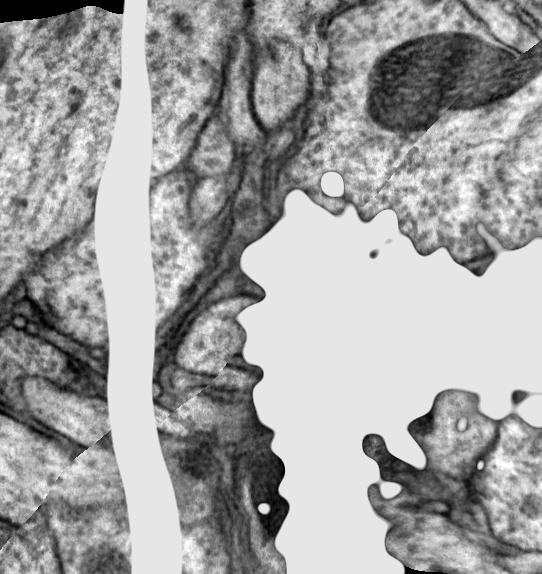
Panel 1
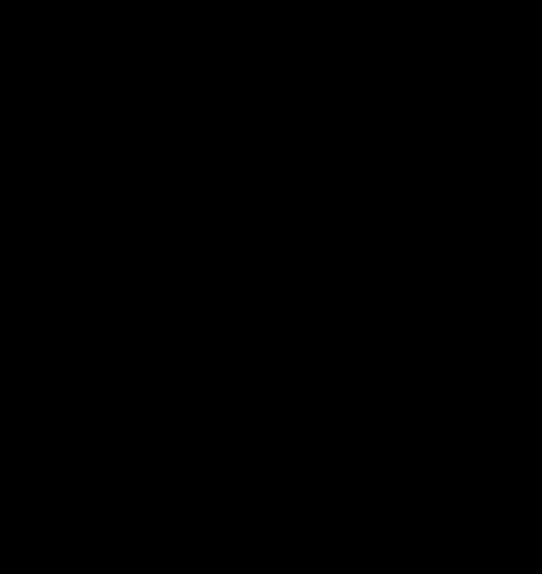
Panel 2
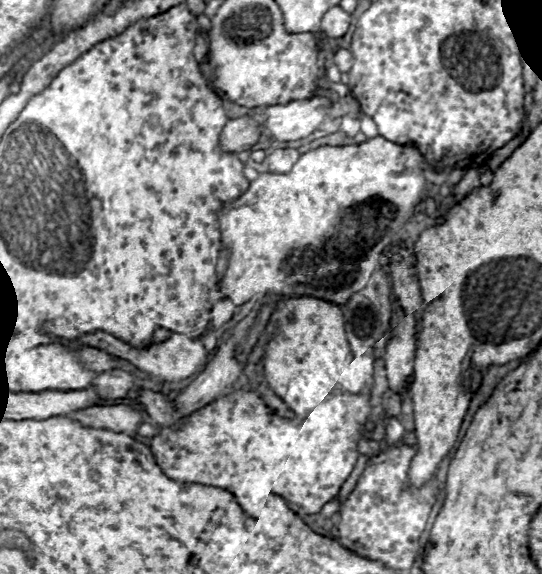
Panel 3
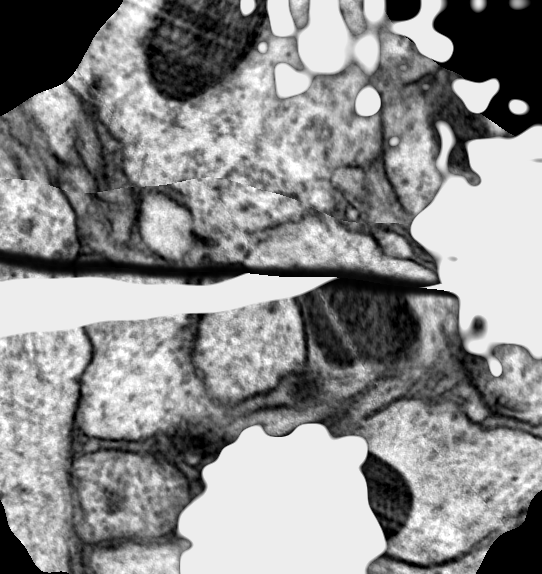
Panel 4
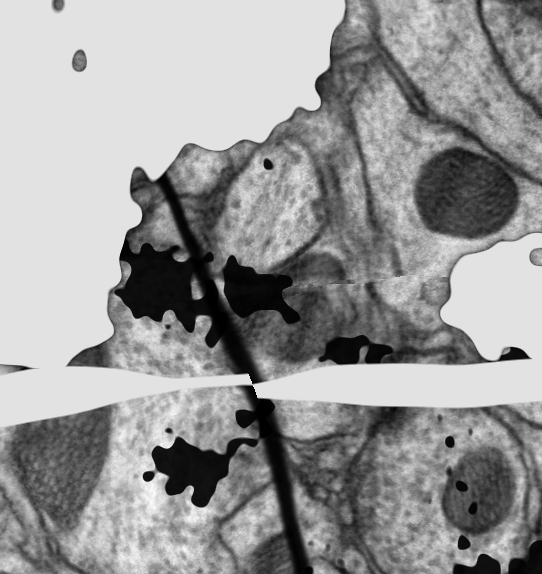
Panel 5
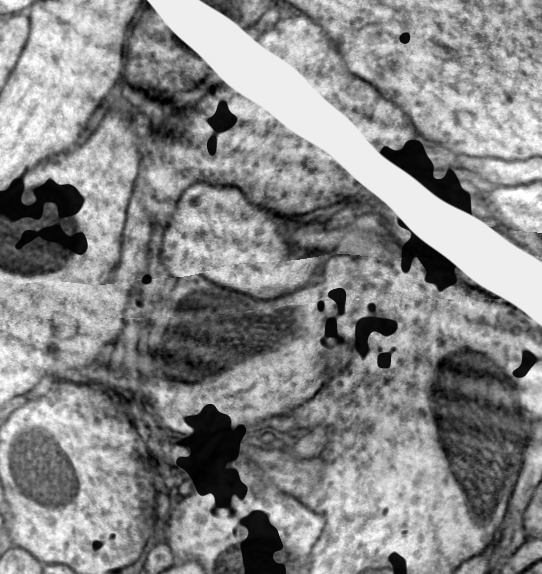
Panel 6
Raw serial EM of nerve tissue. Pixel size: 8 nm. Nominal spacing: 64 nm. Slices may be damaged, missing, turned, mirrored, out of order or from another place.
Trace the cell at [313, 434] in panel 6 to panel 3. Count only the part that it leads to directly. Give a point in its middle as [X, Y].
[239, 133]

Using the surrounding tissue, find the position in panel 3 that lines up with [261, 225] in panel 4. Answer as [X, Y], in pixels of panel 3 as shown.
[211, 272]

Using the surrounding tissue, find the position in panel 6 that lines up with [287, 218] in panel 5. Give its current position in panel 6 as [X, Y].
[201, 254]

